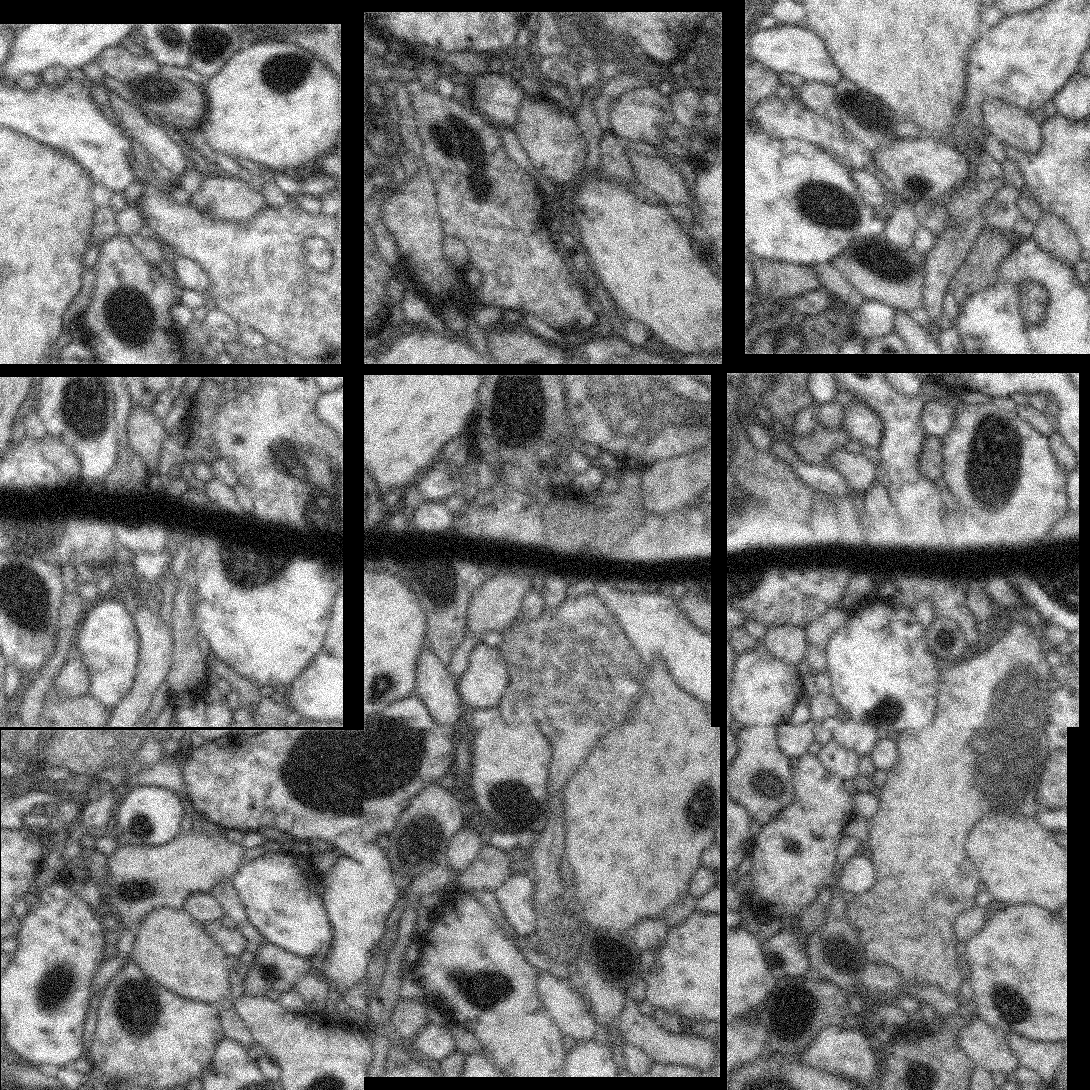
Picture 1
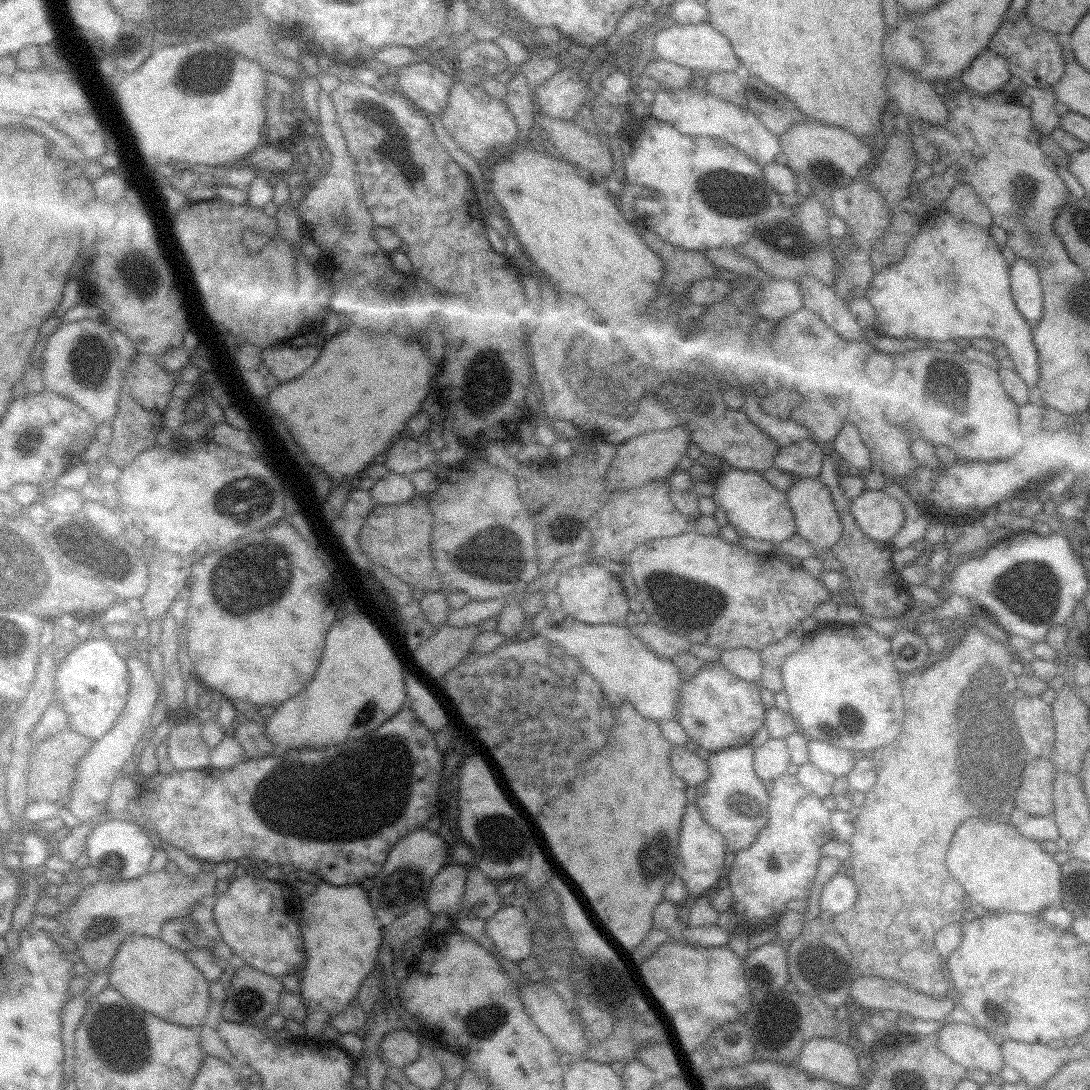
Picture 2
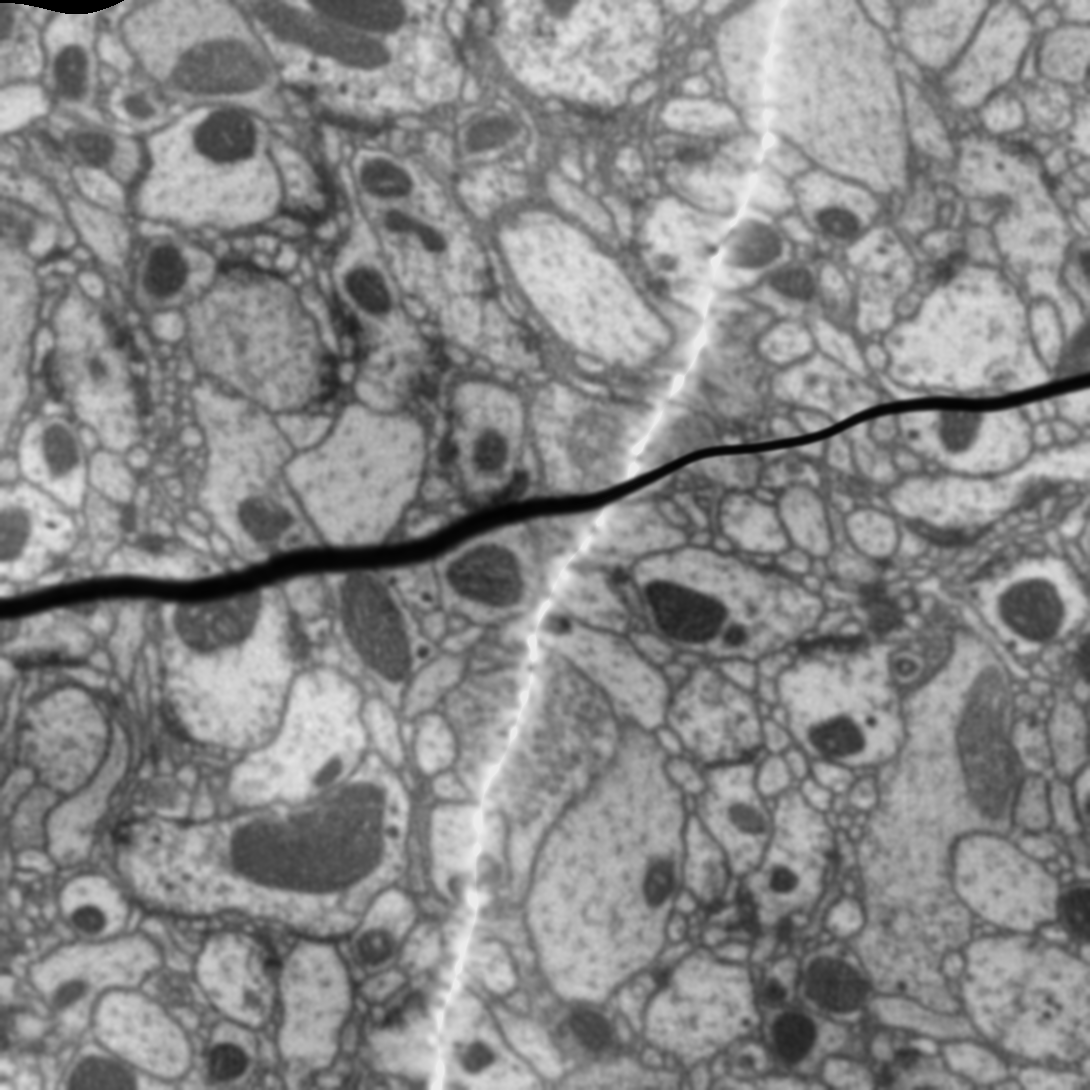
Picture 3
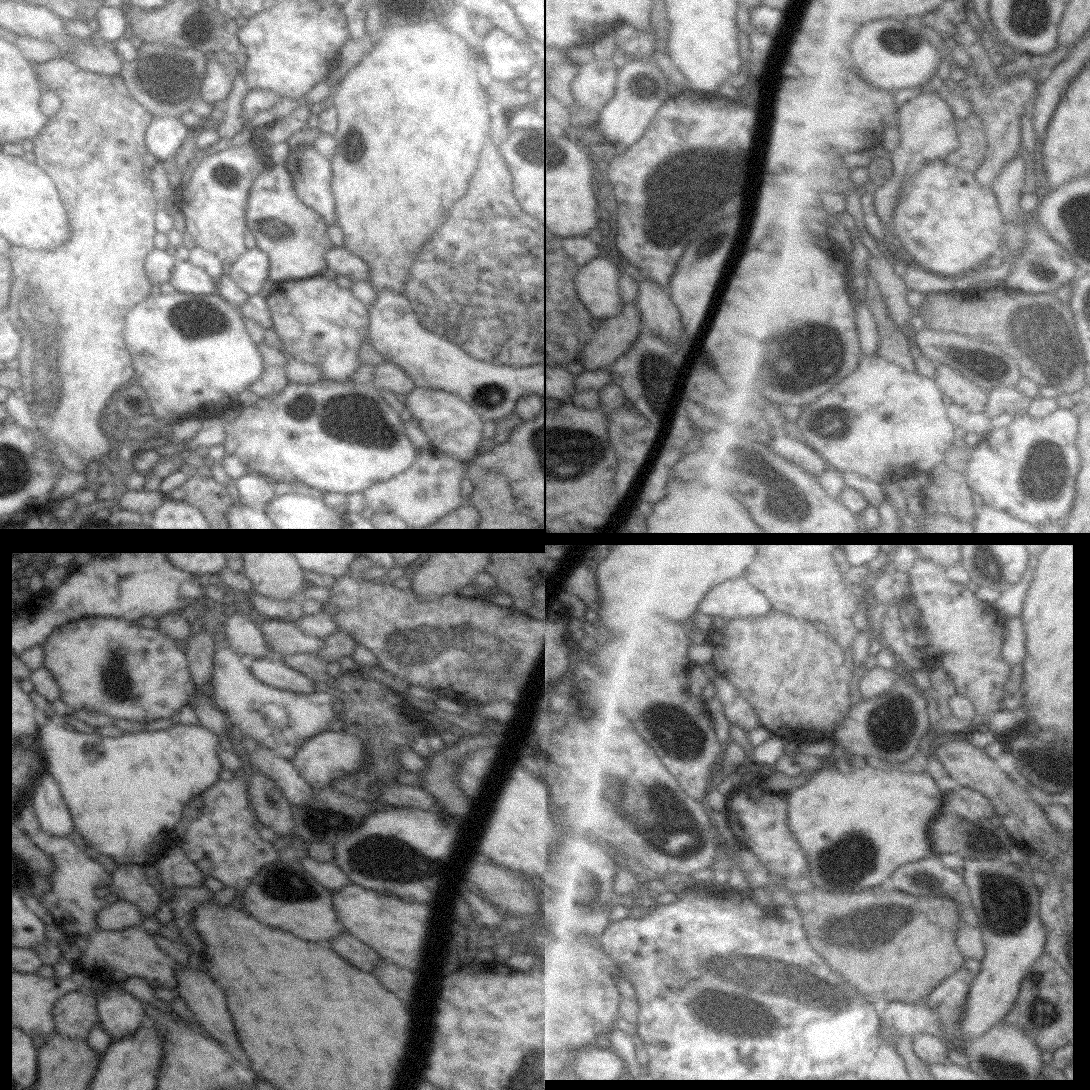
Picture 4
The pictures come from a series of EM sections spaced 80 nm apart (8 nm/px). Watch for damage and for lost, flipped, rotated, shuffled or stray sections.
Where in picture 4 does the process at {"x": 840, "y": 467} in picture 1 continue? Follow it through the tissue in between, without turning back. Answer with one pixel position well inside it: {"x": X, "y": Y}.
{"x": 286, "y": 638}

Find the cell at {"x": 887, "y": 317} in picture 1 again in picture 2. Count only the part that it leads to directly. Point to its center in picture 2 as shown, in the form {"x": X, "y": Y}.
{"x": 774, "y": 298}

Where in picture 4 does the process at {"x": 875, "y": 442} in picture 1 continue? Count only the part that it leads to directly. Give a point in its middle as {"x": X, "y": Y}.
{"x": 271, "y": 671}

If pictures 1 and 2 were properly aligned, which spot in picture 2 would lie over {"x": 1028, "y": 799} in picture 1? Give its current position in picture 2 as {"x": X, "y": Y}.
{"x": 1009, "y": 810}

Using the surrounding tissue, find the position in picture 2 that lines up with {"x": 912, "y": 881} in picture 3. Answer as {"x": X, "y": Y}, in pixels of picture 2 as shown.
{"x": 906, "y": 862}

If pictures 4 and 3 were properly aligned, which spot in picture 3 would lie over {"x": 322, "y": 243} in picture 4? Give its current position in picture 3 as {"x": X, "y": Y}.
{"x": 696, "y": 796}

